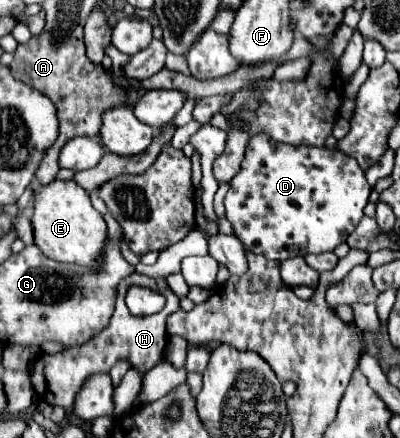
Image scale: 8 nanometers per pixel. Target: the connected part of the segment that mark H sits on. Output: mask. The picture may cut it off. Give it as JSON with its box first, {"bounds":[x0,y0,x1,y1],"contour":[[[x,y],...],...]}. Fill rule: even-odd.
{"bounds":[31,272,179,412],"contour":[[[134,272],[129,278],[122,280],[117,287],[117,297],[115,312],[111,316],[109,326],[105,328],[105,332],[99,332],[97,336],[93,336],[93,340],[85,342],[83,346],[71,346],[65,348],[63,352],[57,354],[43,354],[35,366],[31,368],[31,380],[35,378],[43,378],[43,400],[49,404],[57,404],[63,406],[67,412],[73,412],[73,400],[77,396],[77,392],[81,390],[81,384],[85,384],[85,380],[91,374],[101,374],[101,372],[109,372],[111,366],[115,362],[126,359],[132,367],[137,368],[141,372],[147,372],[157,364],[157,360],[164,358],[165,347],[167,344],[167,334],[165,334],[165,318],[171,312],[179,310],[179,296],[173,294],[173,290],[169,288],[169,284],[165,280],[155,280],[149,278],[145,274]],[[131,284],[139,284],[139,286],[149,286],[149,288],[159,288],[159,292],[167,298],[167,304],[161,312],[151,314],[151,316],[133,316],[127,306],[125,306],[125,296],[127,288]]]}

